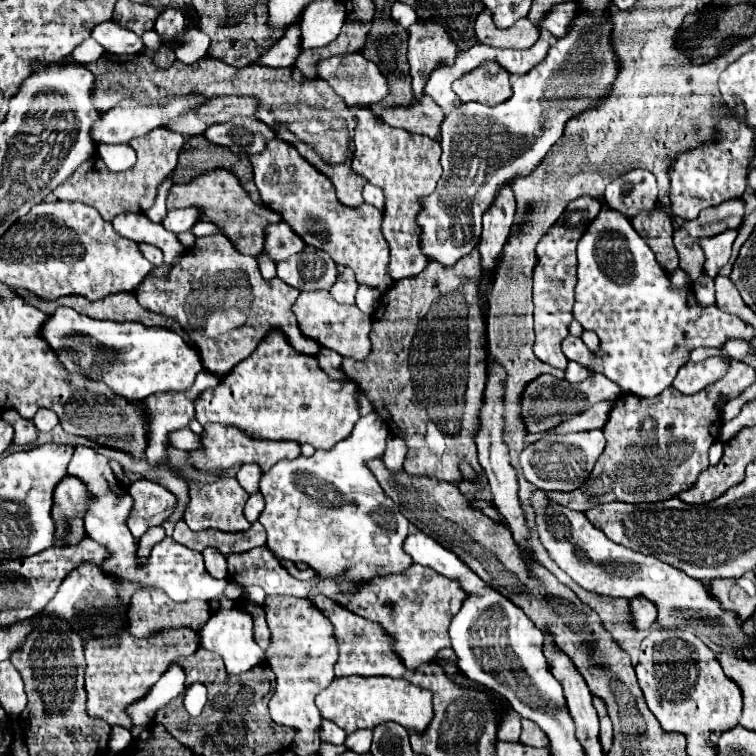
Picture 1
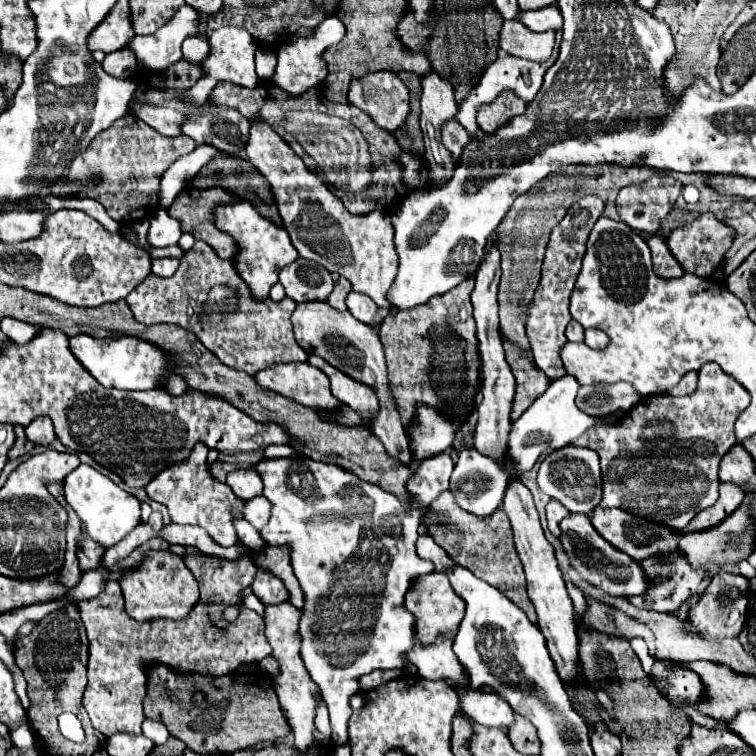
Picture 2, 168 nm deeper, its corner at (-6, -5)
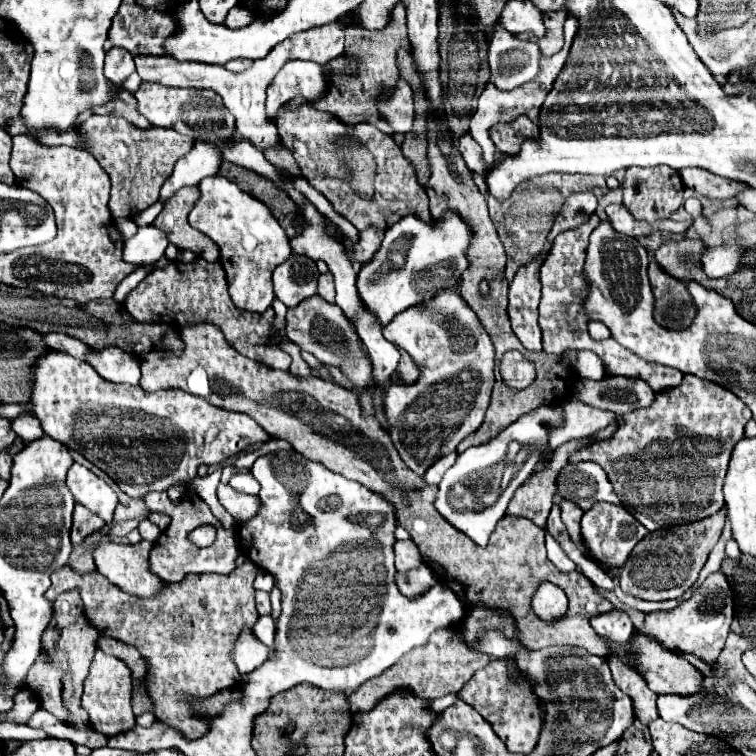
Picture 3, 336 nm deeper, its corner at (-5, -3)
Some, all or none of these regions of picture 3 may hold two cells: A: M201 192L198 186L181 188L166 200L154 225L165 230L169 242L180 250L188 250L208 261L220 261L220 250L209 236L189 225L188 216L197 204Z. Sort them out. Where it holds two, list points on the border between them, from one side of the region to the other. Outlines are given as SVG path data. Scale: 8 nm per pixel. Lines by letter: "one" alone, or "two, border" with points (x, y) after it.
A: one

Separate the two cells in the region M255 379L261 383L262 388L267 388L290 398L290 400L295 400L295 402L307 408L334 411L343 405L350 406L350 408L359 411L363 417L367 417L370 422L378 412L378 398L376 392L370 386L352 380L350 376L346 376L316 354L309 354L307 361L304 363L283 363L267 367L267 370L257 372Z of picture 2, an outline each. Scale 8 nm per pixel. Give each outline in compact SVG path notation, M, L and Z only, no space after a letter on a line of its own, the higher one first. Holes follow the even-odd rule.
M309 354L307 362L328 376L332 395L342 402L342 405L350 406L350 408L359 411L363 417L367 417L370 422L372 421L378 412L379 403L376 392L370 386L352 380L350 376L346 376L316 354Z
M283 363L255 374L262 388L272 390L307 408L335 410L342 407L331 392L331 382L322 370L304 363Z

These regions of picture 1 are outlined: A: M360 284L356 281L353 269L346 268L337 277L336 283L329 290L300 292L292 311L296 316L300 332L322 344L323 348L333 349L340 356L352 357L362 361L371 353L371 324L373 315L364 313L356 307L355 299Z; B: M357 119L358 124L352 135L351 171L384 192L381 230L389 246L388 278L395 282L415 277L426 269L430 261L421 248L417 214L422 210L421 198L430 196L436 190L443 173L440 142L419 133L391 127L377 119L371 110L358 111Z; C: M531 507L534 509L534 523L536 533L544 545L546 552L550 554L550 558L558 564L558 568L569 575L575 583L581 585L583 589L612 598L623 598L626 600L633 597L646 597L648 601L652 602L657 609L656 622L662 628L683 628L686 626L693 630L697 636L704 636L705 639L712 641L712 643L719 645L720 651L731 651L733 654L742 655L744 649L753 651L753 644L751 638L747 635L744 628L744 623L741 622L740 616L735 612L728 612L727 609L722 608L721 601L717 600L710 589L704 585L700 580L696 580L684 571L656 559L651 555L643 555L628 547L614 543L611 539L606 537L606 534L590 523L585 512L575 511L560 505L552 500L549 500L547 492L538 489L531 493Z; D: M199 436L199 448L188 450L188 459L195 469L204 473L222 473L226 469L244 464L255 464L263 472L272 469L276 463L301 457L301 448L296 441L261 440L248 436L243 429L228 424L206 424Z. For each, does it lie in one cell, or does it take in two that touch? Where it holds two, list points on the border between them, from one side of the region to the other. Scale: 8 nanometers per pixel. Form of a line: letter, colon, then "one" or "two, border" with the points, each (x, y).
A: two, border (329, 289), (331, 296), (335, 300), (340, 303), (354, 304)
B: one
C: one
D: one

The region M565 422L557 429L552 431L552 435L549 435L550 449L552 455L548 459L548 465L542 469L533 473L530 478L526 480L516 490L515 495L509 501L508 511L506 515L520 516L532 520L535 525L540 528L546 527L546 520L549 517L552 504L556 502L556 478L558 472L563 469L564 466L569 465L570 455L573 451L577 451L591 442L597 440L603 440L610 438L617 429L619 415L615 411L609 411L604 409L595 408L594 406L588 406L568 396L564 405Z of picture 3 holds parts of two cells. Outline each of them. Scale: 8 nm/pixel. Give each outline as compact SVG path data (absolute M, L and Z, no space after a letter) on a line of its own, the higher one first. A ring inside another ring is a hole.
M568 396L564 405L565 422L549 435L550 449L554 451L570 441L597 435L612 423L618 423L615 411L588 406Z
M618 423L609 424L609 426L605 428L604 431L597 432L597 435L567 442L562 444L561 447L552 451L552 455L550 456L550 459L548 459L548 465L546 465L542 471L533 473L533 475L531 475L531 477L528 478L526 482L524 482L523 485L521 485L519 489L516 490L515 495L509 501L506 515L527 518L532 520L535 525L540 526L540 528L545 528L546 520L549 517L552 504L556 502L557 498L556 478L558 476L558 472L560 472L564 466L569 465L570 455L573 453L573 451L577 451L578 449L589 445L591 442L610 438L617 429L617 425Z

